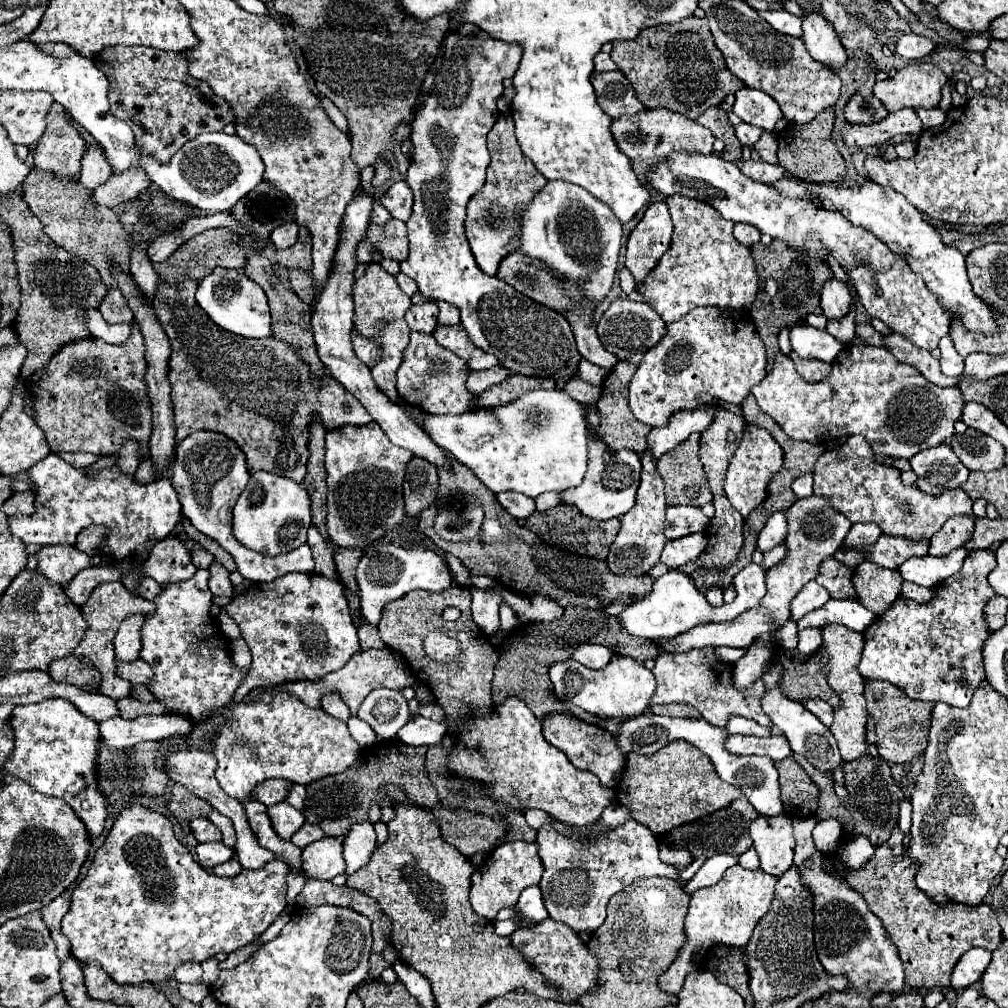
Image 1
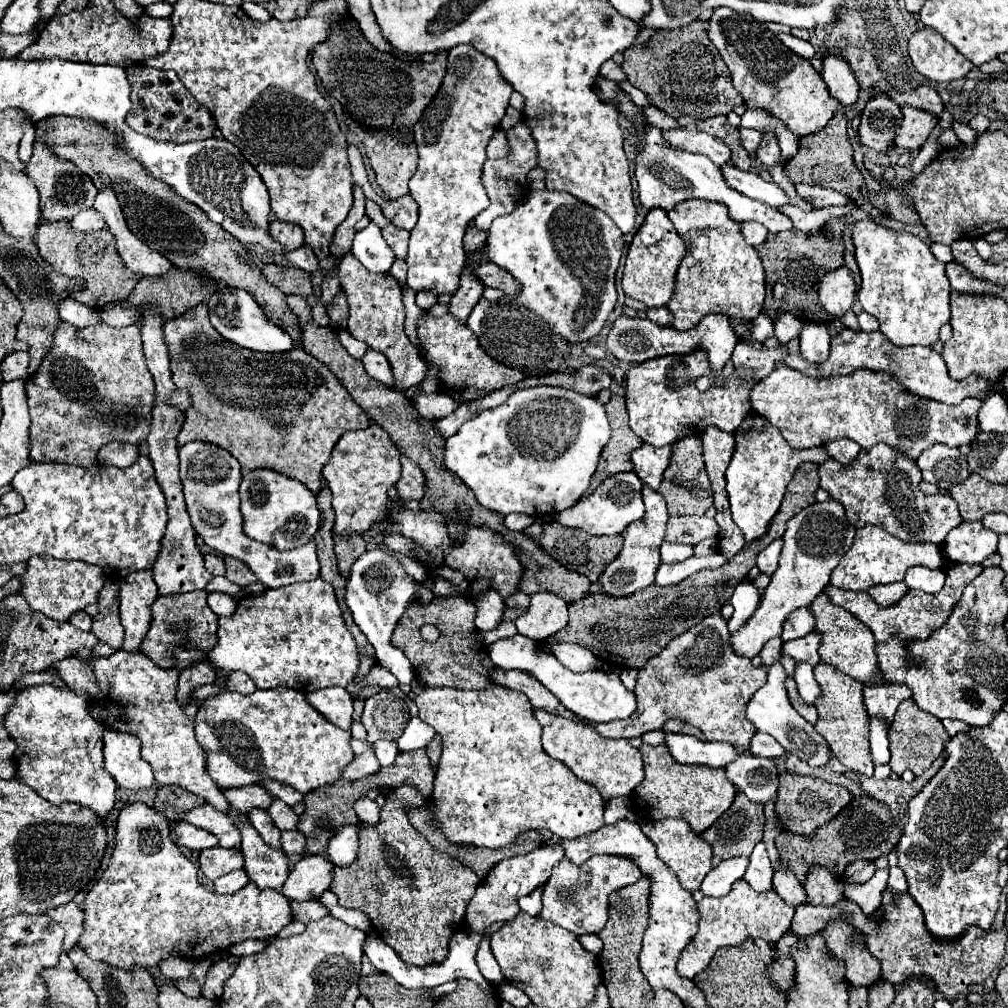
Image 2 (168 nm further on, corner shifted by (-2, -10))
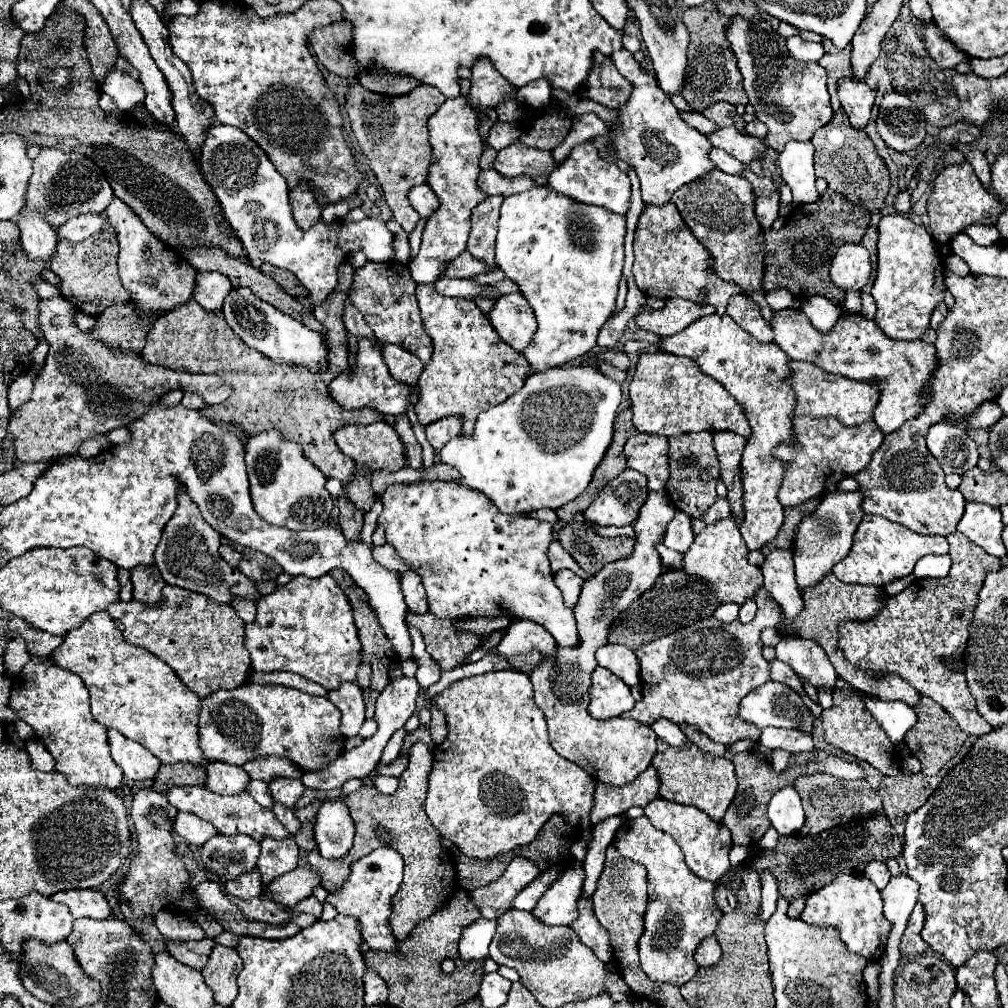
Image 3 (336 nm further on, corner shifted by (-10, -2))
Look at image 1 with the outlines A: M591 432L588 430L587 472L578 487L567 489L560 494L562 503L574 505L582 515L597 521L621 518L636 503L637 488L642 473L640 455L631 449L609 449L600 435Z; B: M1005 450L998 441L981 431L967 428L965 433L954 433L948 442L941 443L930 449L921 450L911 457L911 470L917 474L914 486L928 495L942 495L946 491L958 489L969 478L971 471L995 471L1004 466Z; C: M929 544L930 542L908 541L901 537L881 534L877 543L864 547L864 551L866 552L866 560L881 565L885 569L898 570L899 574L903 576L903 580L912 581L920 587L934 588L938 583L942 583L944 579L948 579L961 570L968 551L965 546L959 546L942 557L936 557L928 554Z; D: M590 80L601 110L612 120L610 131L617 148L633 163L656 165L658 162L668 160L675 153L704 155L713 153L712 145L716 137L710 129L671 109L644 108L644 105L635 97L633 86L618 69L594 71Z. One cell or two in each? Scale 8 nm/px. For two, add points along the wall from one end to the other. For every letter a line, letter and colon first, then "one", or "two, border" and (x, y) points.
A: one
B: two, border (948, 442), (948, 446), (958, 460), (970, 471)
C: two, border (927, 554), (909, 557), (898, 569)
D: two, border (643, 108), (632, 115), (621, 115), (612, 120)

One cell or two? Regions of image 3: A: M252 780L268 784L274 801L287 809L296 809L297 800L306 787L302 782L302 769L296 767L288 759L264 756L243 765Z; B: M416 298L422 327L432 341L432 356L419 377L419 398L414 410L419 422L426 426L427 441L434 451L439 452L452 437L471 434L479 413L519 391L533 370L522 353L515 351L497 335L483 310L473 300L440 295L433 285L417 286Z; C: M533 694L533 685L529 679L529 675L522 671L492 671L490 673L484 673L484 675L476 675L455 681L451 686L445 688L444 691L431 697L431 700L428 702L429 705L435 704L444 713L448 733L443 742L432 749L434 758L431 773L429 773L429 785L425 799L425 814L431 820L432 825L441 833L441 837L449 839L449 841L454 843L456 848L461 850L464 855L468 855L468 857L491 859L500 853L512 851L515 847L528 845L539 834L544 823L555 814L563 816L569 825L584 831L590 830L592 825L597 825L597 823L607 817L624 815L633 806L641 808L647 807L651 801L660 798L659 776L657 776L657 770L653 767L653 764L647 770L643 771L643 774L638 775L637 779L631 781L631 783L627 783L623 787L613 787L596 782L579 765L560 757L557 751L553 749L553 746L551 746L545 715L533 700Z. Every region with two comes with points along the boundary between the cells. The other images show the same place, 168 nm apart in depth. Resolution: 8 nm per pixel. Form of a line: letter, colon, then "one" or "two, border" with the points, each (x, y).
A: two, border (301, 780), (279, 777), (267, 783)
B: two, border (425, 425), (438, 418), (456, 414), (462, 419), (462, 433)
C: two, border (597, 782), (591, 810), (592, 824)

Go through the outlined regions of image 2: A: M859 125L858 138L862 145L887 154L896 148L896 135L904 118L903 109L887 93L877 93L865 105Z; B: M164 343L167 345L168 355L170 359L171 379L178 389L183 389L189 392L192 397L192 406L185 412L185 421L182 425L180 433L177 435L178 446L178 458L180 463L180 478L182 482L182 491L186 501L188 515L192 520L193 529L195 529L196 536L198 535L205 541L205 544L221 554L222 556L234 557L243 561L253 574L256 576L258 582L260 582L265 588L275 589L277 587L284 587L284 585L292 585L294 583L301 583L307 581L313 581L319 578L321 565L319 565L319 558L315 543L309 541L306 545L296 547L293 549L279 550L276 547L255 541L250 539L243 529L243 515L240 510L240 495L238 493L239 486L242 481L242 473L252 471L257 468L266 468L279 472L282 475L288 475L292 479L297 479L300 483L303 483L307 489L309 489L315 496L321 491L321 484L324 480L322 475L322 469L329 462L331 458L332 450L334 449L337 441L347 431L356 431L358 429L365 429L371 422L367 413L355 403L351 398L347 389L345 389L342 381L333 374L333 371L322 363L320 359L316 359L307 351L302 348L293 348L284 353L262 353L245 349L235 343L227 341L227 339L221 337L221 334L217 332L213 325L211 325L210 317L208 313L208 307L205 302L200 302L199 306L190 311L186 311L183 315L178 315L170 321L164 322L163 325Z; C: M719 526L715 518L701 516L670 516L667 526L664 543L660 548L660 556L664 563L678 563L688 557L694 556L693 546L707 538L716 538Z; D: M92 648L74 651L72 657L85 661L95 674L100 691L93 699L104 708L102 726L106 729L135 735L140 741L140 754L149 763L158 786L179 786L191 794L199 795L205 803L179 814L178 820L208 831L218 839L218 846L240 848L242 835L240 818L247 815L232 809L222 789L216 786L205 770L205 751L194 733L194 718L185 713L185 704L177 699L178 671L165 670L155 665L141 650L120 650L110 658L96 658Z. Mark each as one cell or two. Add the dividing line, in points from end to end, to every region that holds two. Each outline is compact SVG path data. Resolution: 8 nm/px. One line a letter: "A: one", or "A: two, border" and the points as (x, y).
A: one
B: two, border (178, 447), (185, 442), (193, 440), (204, 440), (217, 444), (234, 458), (242, 472)
C: two, border (664, 541), (685, 543), (692, 546)
D: two, border (205, 802), (209, 802), (219, 810), (232, 813), (239, 818)

